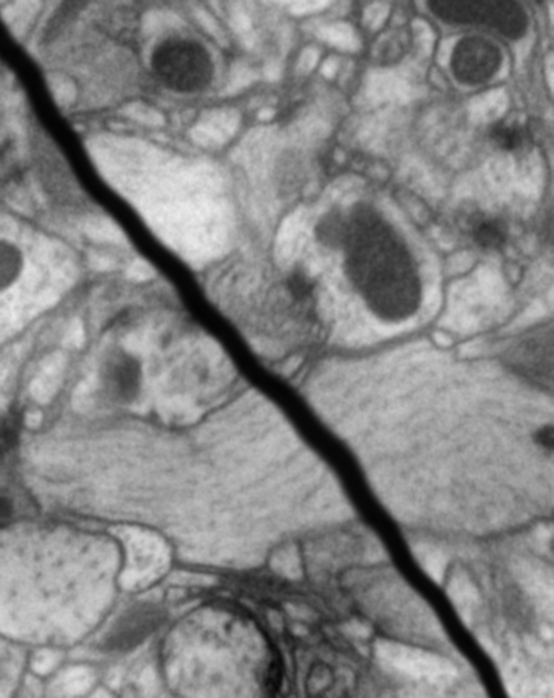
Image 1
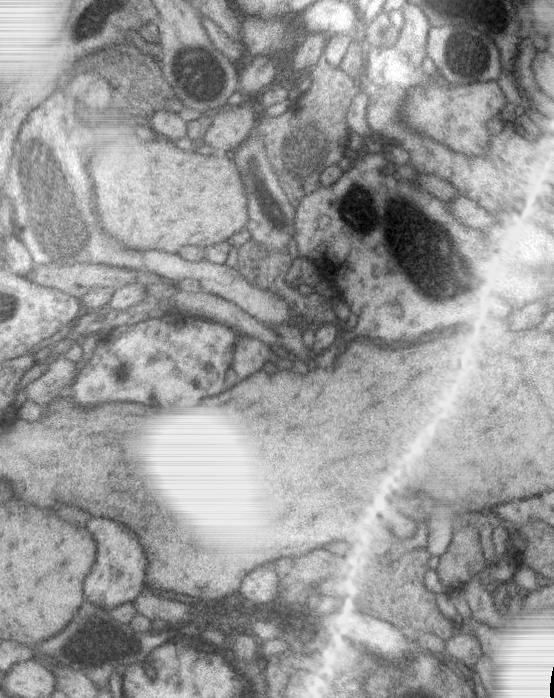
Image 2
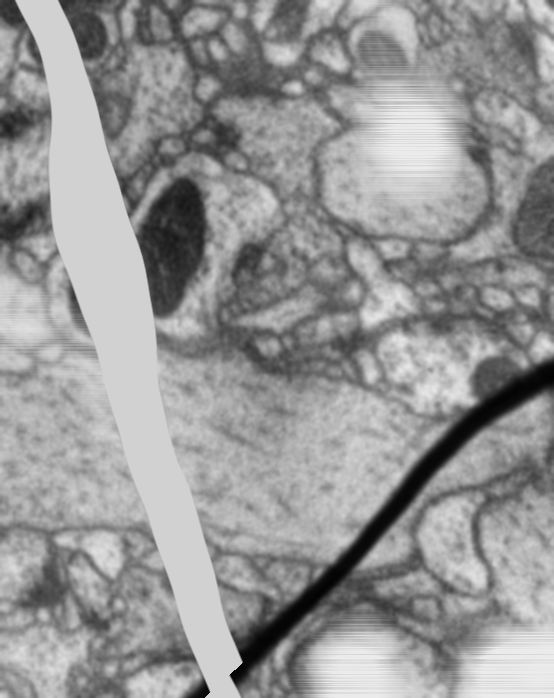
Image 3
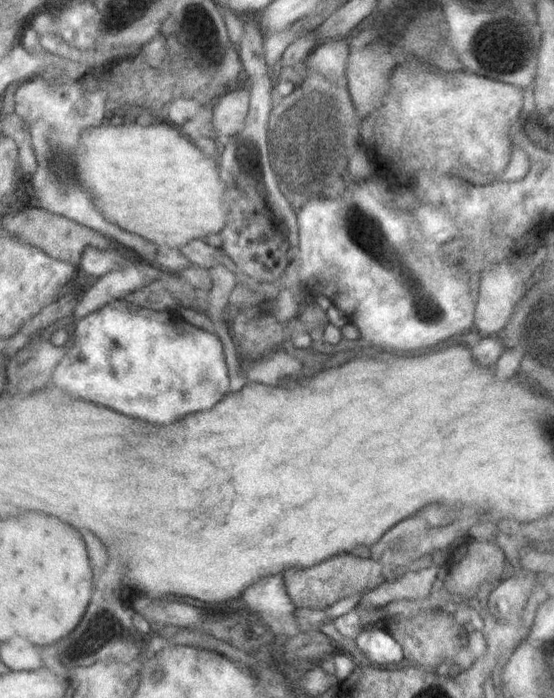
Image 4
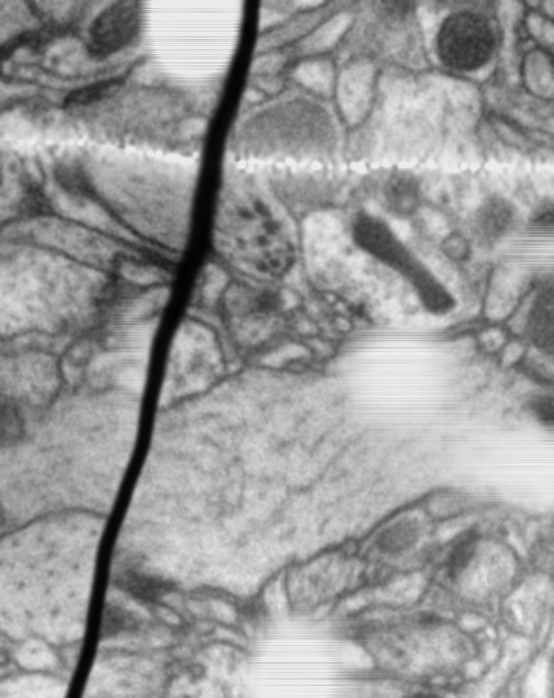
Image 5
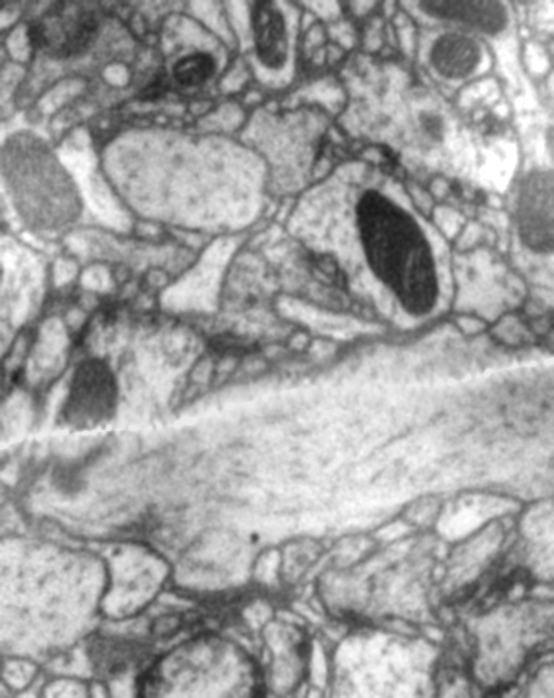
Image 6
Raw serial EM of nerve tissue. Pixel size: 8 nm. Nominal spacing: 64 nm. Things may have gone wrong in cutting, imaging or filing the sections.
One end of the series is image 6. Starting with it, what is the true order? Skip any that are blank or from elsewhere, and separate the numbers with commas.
6, 3, 1, 2, 4, 5

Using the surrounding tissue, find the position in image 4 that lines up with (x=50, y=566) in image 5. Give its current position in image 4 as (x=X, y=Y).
(x=18, y=564)

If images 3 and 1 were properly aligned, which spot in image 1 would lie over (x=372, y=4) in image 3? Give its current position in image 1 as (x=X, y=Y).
(x=193, y=17)

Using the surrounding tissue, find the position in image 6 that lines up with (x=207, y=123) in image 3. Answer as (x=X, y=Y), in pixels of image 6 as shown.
(x=339, y=132)

